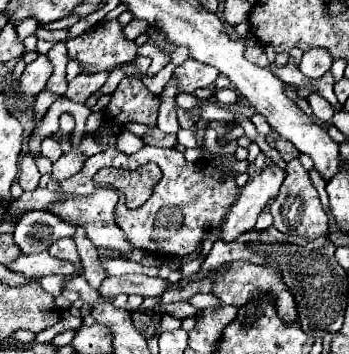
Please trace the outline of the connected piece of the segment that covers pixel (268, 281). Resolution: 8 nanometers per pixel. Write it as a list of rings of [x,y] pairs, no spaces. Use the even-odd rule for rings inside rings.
[[[247,260],[225,264],[223,274],[213,280],[213,288],[211,288],[213,296],[217,296],[223,304],[229,304],[229,306],[235,306],[235,308],[241,308],[249,300],[257,298],[257,292],[261,292],[261,294],[273,294],[273,300],[277,300],[277,314],[281,314],[281,320],[291,322],[291,324],[299,322],[297,308],[295,308],[297,306],[295,298],[293,298],[291,290],[285,286],[283,276],[279,274],[279,270],[273,268],[273,266],[257,266],[257,264],[251,264]]]

